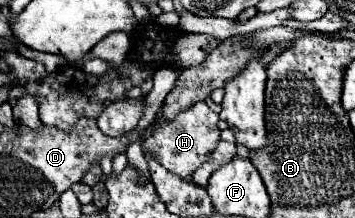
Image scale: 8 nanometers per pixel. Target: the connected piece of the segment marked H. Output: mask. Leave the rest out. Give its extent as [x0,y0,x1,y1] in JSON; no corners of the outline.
[151,101,219,181]

